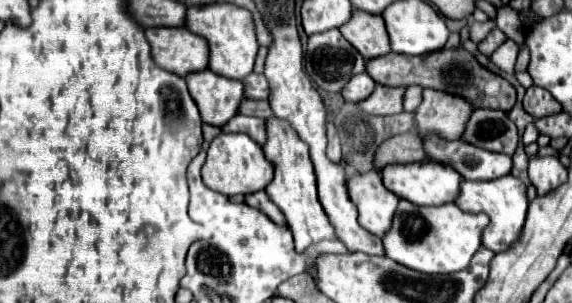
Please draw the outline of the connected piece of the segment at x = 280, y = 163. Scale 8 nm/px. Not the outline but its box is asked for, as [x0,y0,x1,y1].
[263,118,337,254]

